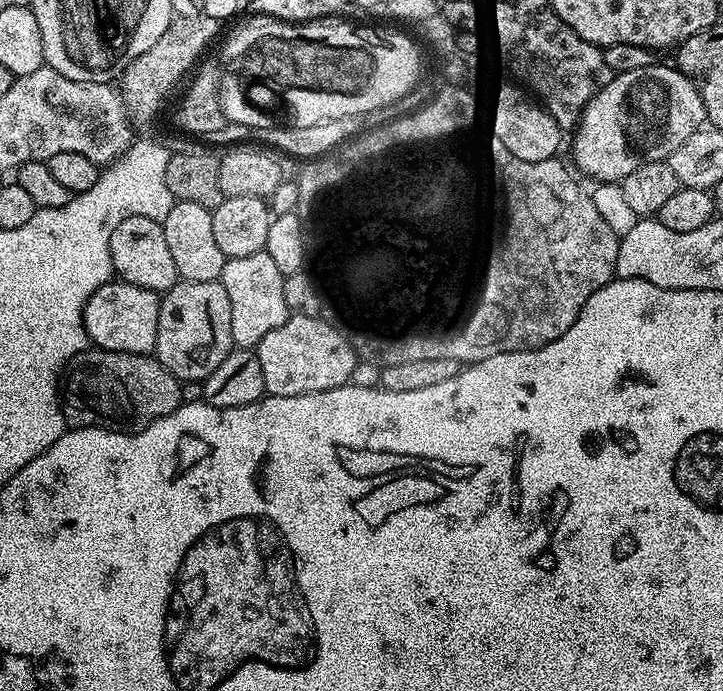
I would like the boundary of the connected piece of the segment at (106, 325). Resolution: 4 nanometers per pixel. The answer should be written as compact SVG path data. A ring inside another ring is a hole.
M109 282L102 285L86 302L84 328L88 339L105 352L129 352L143 356L155 353L158 338L160 296L142 286Z

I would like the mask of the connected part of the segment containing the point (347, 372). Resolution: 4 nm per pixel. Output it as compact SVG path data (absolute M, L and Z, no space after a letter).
M289 315L287 322L278 326L278 330L270 330L266 338L257 344L256 357L262 368L264 391L269 396L297 396L303 392L325 392L331 388L342 388L352 379L352 371L358 362L355 348L344 337L338 327L331 328L320 316Z

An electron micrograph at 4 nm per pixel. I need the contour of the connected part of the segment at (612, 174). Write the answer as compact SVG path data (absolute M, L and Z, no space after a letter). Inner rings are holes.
M654 62L642 70L615 73L611 82L581 112L580 123L574 129L576 141L572 144L572 152L576 155L577 166L586 175L593 176L594 181L619 182L646 162L667 160L690 134L705 127L704 102L696 83L685 72L668 64Z

